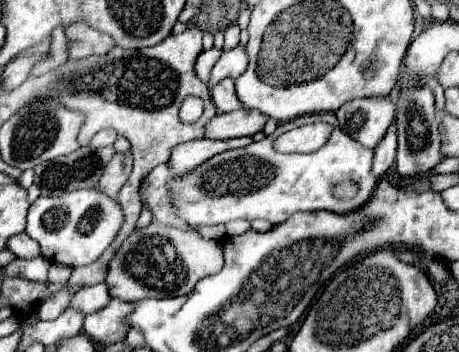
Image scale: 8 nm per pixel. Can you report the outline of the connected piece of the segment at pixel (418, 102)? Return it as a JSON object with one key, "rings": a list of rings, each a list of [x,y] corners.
{"rings":[[[419,87],[419,91],[407,91],[401,95],[401,103],[397,109],[399,119],[399,147],[397,147],[397,173],[401,177],[425,175],[435,169],[437,163],[443,161],[441,153],[441,133],[437,129],[435,107],[433,107],[433,91],[429,87]]]}

